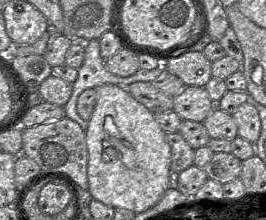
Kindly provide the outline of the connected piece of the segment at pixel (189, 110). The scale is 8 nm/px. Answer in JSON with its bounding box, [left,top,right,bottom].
[173,86,215,122]

